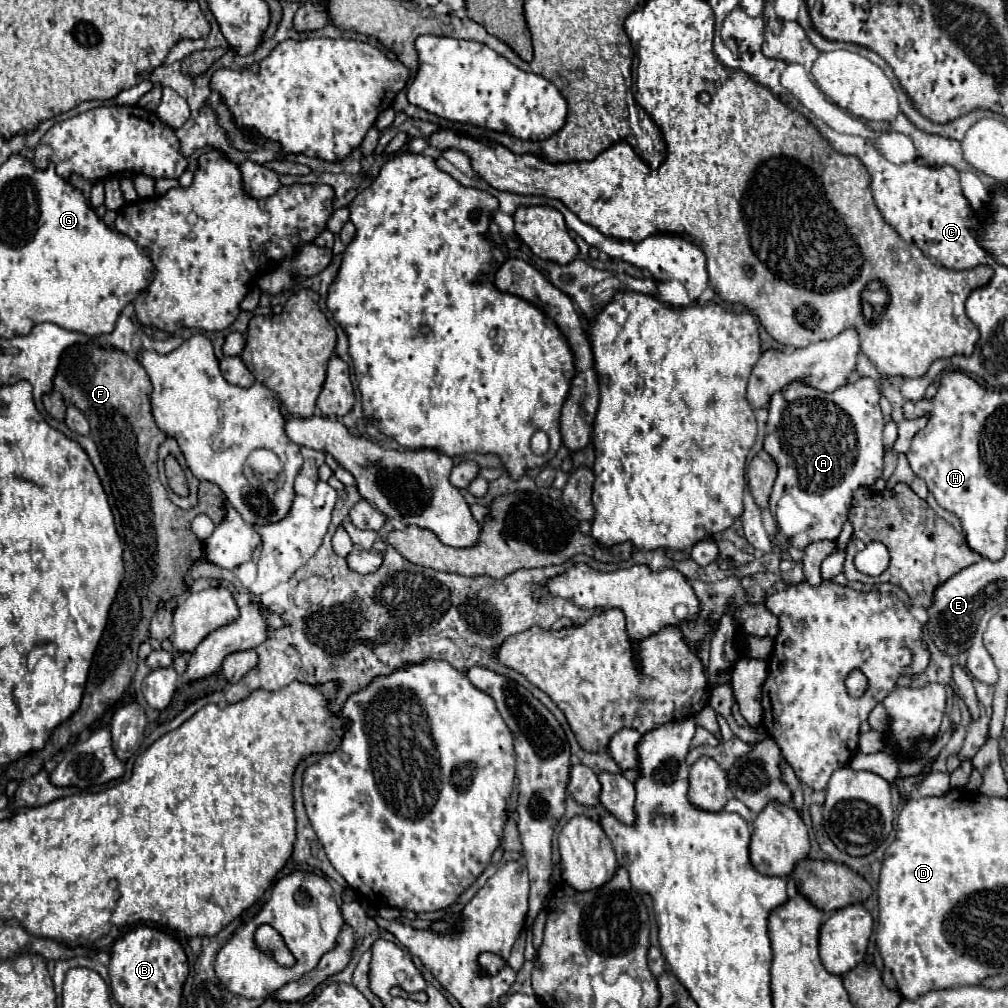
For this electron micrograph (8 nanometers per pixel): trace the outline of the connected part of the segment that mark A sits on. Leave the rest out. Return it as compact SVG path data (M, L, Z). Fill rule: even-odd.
M863 377L863 379L855 381L855 383L847 383L847 385L839 387L839 389L833 391L833 393L823 393L823 391L817 391L817 389L807 387L807 385L803 385L803 383L793 383L793 385L789 385L785 391L779 391L779 393L775 393L775 395L771 397L771 403L769 403L769 421L767 421L767 435L765 435L765 451L767 451L767 453L775 459L775 463L779 465L779 475L777 475L777 481L775 481L771 499L769 499L769 509L775 511L777 501L779 501L785 493L789 493L789 495L793 495L795 503L797 503L801 509L809 511L809 513L817 519L817 525L815 525L815 527L811 527L811 529L807 529L807 531L797 533L797 535L791 537L791 545L793 545L793 547L805 549L809 543L821 541L821 539L835 541L835 539L839 537L841 529L843 529L843 523L847 521L847 511L849 511L849 505L851 505L853 491L855 491L857 487L861 487L861 485L873 485L873 483L881 477L881 473L883 473L883 453L885 453L885 447L883 447L883 425L885 425L885 421L883 421L883 415L881 415L881 409L879 409L879 397L881 397L879 387L877 387L875 381L869 379L869 377Z

